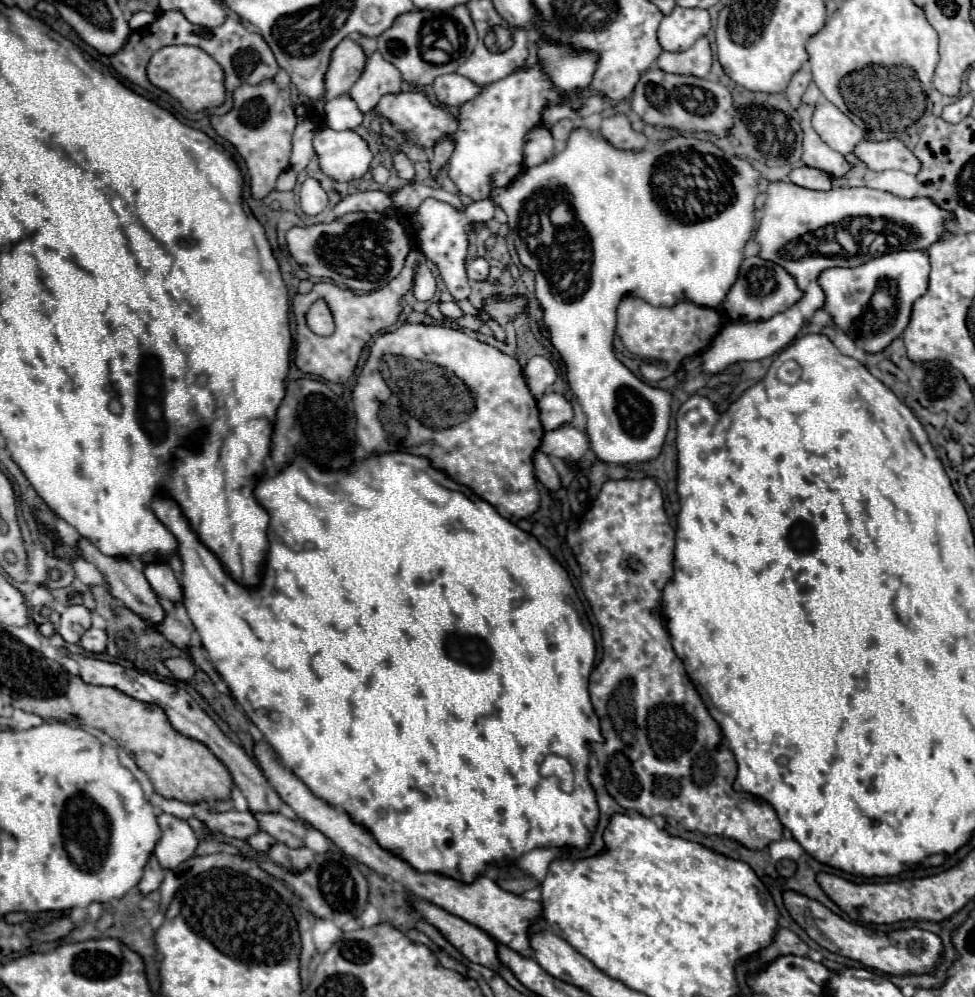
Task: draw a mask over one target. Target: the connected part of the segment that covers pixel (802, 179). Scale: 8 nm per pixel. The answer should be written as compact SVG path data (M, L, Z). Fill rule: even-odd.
M799 166L789 172L789 180L801 188L809 190L831 190L831 176L823 170L815 170L809 166Z

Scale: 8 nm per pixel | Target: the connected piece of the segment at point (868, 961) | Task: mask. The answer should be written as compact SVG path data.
M785 890L783 892L785 908L789 910L791 918L823 948L829 952L847 956L851 960L859 960L867 968L873 968L877 972L893 974L893 976L905 976L905 974L919 974L919 972L931 972L937 964L939 952L941 952L941 940L933 932L921 930L921 928L899 928L893 932L871 932L865 926L853 924L843 920L841 916L833 914L829 908L819 904L813 898L807 898L799 892Z

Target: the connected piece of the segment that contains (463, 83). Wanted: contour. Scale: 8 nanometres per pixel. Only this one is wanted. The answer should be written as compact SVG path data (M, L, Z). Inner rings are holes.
M453 72L453 74L437 76L433 84L433 92L441 104L461 106L463 102L469 102L471 98L479 96L481 86L475 86L475 82L471 82L469 78Z

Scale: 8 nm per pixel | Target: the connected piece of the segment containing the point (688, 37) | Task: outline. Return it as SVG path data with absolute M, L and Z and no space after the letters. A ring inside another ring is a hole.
M677 6L669 16L663 18L657 40L667 52L683 52L693 42L709 32L709 12L703 8L681 8Z

